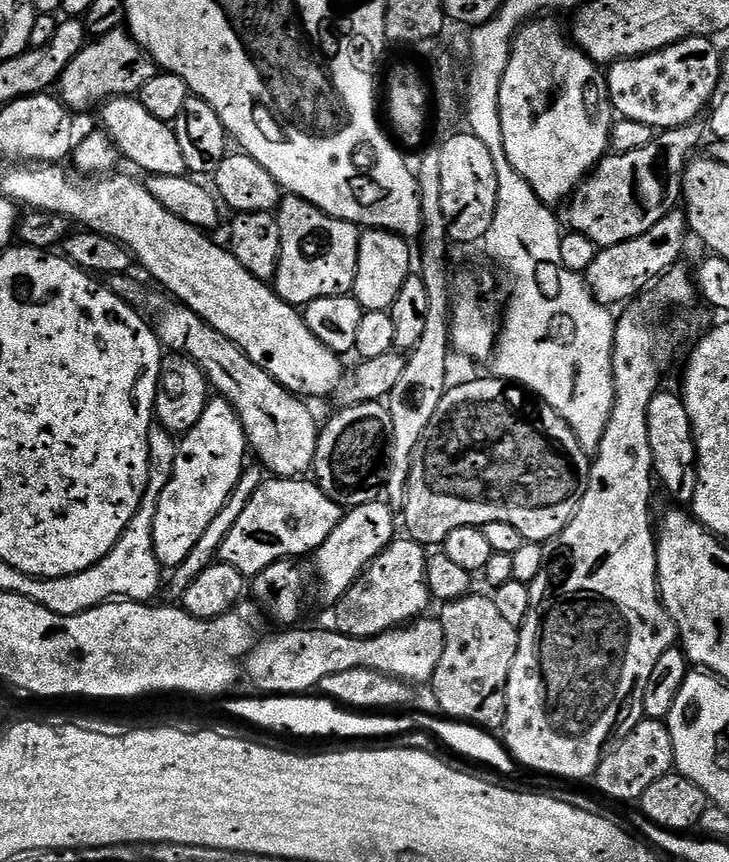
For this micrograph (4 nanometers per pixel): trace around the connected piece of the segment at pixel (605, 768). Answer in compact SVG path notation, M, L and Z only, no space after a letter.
M647 718L640 720L634 730L624 732L622 738L624 741L621 744L613 743L601 756L594 783L612 800L636 802L642 794L646 794L647 788L653 782L658 782L658 778L673 771L676 763L674 742L670 738L670 730L665 721Z

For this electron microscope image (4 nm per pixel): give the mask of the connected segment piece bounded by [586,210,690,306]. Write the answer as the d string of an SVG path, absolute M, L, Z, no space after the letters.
M673 210L640 237L599 249L586 273L588 288L592 291L593 298L605 306L624 306L637 299L664 273L681 263L680 255L684 252L684 243L687 240L690 240L688 217L683 211Z

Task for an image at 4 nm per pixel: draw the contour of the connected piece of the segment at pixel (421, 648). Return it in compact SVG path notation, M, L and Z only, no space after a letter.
M417 618L411 624L389 628L387 632L370 638L350 638L335 630L327 632L326 629L320 628L315 632L312 628L292 626L287 630L280 630L277 636L268 636L265 640L257 639L253 643L246 657L246 676L261 688L261 693L274 696L299 696L311 693L319 689L321 682L330 674L342 674L355 668L373 668L376 672L383 672L387 676L394 676L413 685L414 683L427 685L442 662L444 649L444 631L439 619L428 619Z

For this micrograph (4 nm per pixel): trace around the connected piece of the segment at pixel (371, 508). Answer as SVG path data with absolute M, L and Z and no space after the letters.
M377 498L371 500L369 504L363 504L357 508L347 509L346 514L341 515L338 526L334 526L334 530L330 534L330 538L326 538L326 542L322 542L322 546L316 549L314 559L316 559L316 572L314 568L314 576L320 579L320 600L328 606L334 606L346 594L346 590L350 590L352 583L360 576L361 572L366 570L366 566L370 566L370 562L378 554L382 554L382 550L386 550L390 546L392 540L397 539L396 524L398 528L398 516L394 513L393 505L385 502L383 499Z

